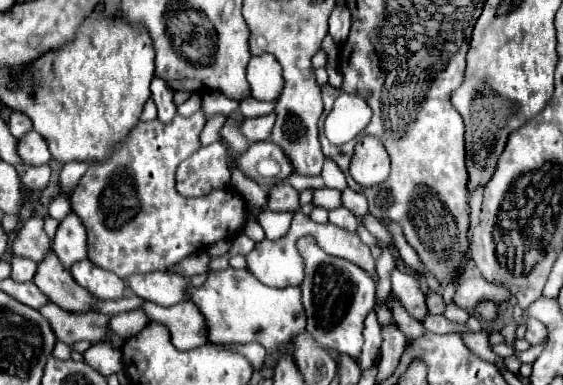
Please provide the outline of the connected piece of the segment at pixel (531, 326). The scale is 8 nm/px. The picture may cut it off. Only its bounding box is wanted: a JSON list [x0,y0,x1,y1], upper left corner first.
[524,318,547,346]

